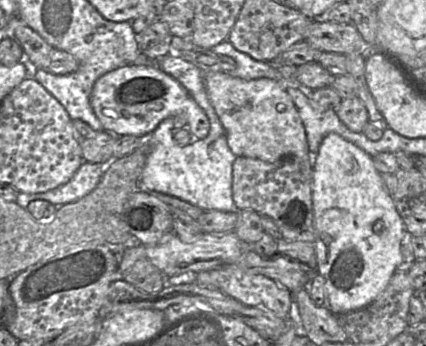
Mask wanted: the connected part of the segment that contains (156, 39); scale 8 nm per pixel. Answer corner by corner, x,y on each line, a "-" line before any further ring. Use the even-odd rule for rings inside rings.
157,19
141,33
136,34
136,41
142,54
151,61
157,61
169,54
172,36
166,24

